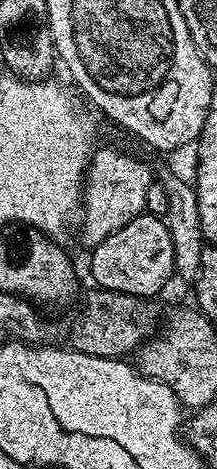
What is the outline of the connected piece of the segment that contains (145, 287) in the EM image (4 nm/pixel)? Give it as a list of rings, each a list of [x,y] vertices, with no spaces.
[[[143,212],[131,223],[119,227],[115,235],[107,235],[103,243],[92,246],[89,257],[89,273],[93,276],[92,284],[102,289],[119,291],[132,297],[156,298],[156,293],[168,283],[169,277],[174,276],[173,264],[175,263],[175,251],[171,248],[171,235],[169,228],[160,217],[154,217],[152,213]]]

